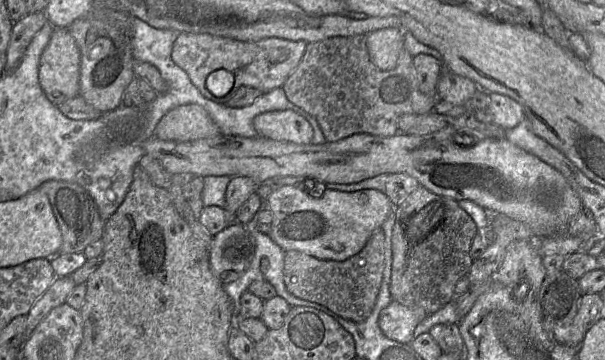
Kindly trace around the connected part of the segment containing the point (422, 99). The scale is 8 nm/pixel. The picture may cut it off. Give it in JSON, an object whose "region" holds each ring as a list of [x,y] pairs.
{"region":[[[366,35],[338,36],[308,43],[299,65],[282,88],[291,103],[317,120],[328,142],[359,133],[393,136],[399,132],[401,115],[430,113],[437,102],[437,97],[419,90],[413,57],[408,50],[401,51],[394,69],[383,71],[370,59]]]}

